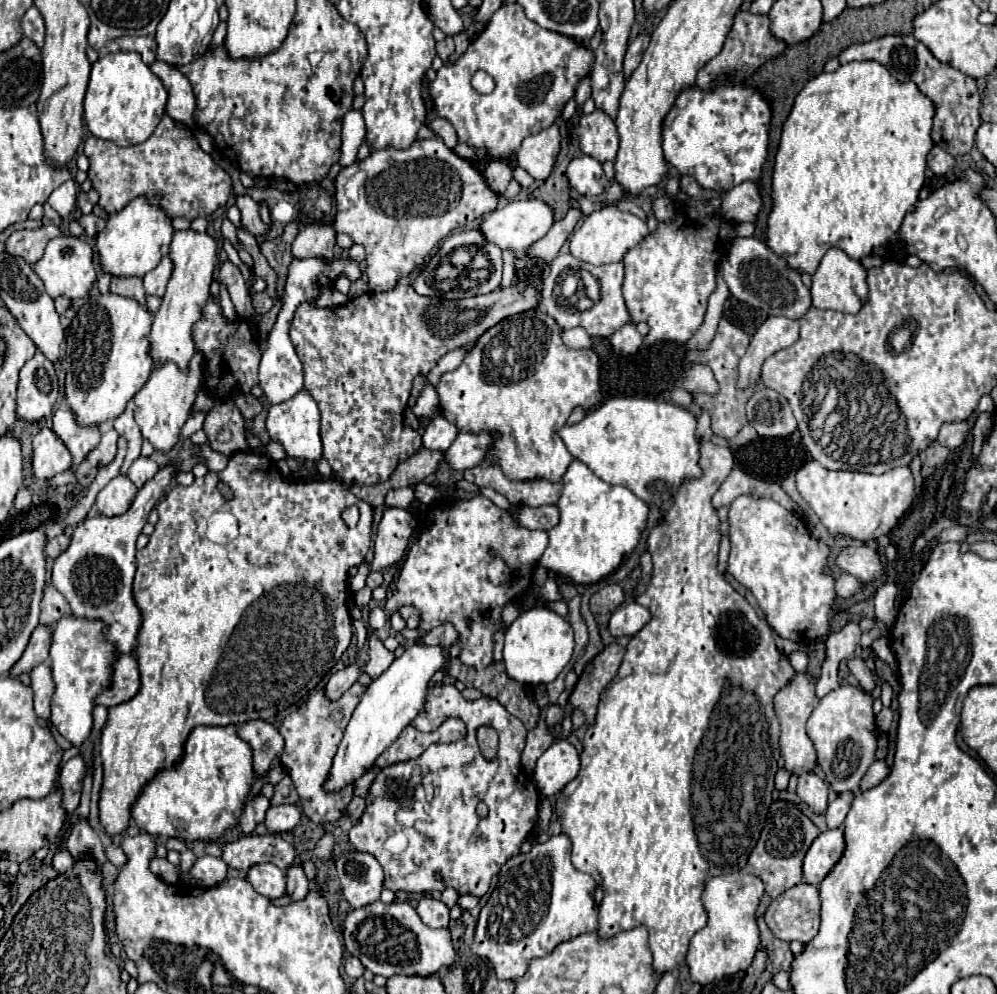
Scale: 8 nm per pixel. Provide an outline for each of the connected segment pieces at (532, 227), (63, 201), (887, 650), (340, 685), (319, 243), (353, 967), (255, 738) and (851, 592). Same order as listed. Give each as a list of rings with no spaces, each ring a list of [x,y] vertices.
[[[527,198],[527,200],[513,200],[507,206],[493,210],[487,218],[481,220],[477,230],[485,236],[485,240],[499,246],[501,250],[511,250],[511,252],[519,254],[519,252],[525,252],[537,240],[541,240],[549,232],[551,224],[553,224],[551,208],[541,200]]]
[[[67,180],[65,184],[61,184],[47,200],[63,218],[69,216],[75,210],[75,202],[77,202],[77,184],[73,180]]]
[[[880,638],[874,641],[871,647],[879,658],[887,662],[893,668],[893,670],[897,671],[897,660],[893,651],[891,650],[889,641],[886,638]]]
[[[349,664],[349,666],[345,666],[343,670],[335,672],[335,674],[329,678],[327,686],[325,686],[325,696],[327,696],[329,700],[337,700],[343,692],[347,692],[347,690],[357,682],[359,674],[361,674],[361,672],[359,672],[359,668],[357,668],[355,664]]]
[[[327,224],[305,226],[293,242],[293,258],[303,260],[305,256],[321,256],[321,260],[333,260],[335,230]]]
[[[347,956],[347,958],[345,958],[345,962],[343,962],[343,966],[345,966],[347,976],[351,976],[351,978],[359,978],[359,976],[365,972],[365,968],[363,968],[361,960],[359,960],[359,958],[355,958],[355,956]]]
[[[265,720],[247,722],[239,728],[239,736],[253,748],[253,766],[257,774],[263,774],[263,770],[269,770],[273,764],[279,762],[285,742],[273,724]]]
[[[843,572],[843,574],[837,578],[837,582],[835,582],[837,596],[841,596],[841,598],[851,598],[851,596],[855,596],[855,594],[859,592],[859,588],[861,588],[859,580],[857,580],[855,576],[851,576],[851,574],[845,574],[845,572]]]

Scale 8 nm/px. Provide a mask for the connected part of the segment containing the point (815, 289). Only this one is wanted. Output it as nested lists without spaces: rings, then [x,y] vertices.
[[[831,248],[825,252],[821,258],[821,264],[817,272],[813,274],[813,286],[811,286],[811,298],[815,308],[827,308],[827,310],[837,310],[843,314],[857,314],[863,306],[863,300],[867,298],[867,270],[851,260],[843,250]]]

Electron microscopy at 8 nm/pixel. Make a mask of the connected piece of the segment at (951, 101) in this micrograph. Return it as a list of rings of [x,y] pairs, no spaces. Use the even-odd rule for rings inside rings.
[[[911,34],[909,36],[875,38],[875,40],[865,42],[865,44],[849,46],[847,50],[843,50],[839,54],[841,64],[853,62],[853,60],[875,60],[875,62],[883,64],[897,82],[917,84],[919,92],[925,94],[935,106],[933,128],[931,128],[933,142],[955,158],[969,154],[969,150],[973,148],[973,142],[975,142],[975,132],[981,124],[981,118],[979,118],[981,94],[979,94],[977,84],[971,76],[965,76],[963,72],[955,70],[953,66],[949,66],[945,62],[939,62],[927,50],[927,46],[921,44],[919,40],[915,40]]]

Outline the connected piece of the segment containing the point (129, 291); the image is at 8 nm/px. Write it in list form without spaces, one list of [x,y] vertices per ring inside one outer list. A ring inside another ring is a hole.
[[[113,278],[111,280],[111,292],[119,296],[127,296],[137,300],[141,306],[145,306],[145,290],[141,278]]]

